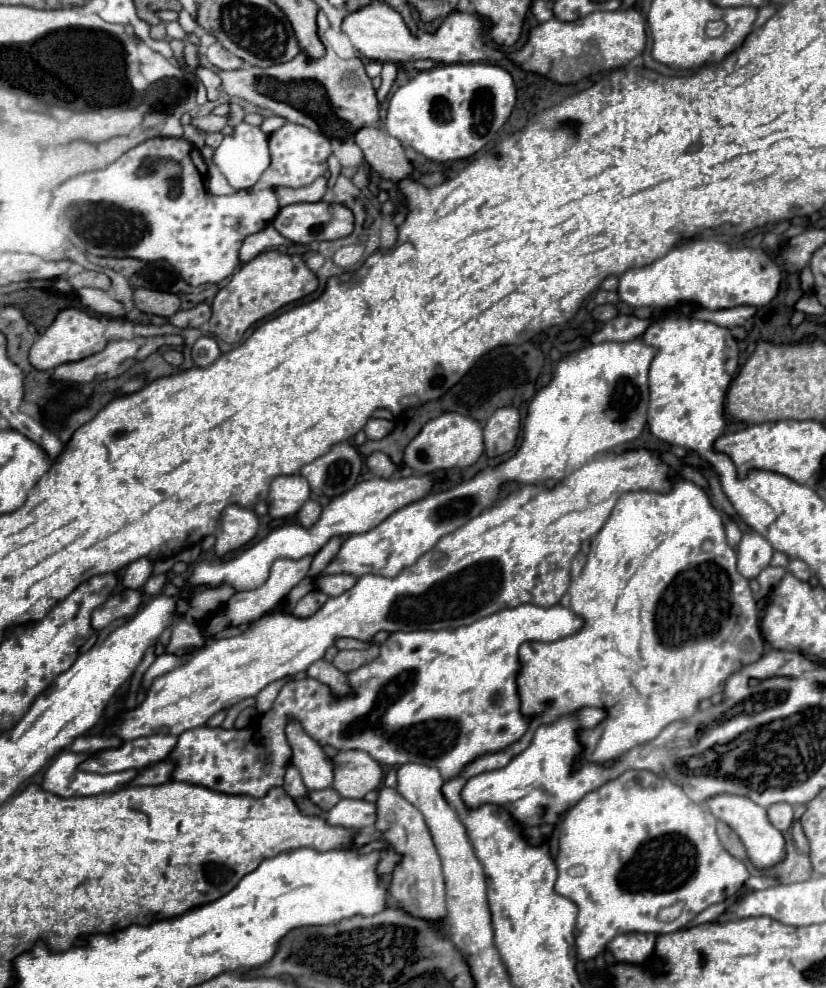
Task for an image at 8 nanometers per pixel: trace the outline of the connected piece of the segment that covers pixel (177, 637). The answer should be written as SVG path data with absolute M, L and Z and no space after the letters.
M184 619L178 620L172 626L171 640L165 650L165 653L174 653L180 648L192 646L194 648L202 648L206 645L206 638L202 636L201 628L190 624Z

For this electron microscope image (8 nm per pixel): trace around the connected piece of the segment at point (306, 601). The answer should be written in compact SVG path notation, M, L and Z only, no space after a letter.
M312 590L312 592L308 592L308 594L296 604L294 614L296 614L298 618L308 618L308 614L314 614L326 600L328 600L326 594L320 594L320 590Z

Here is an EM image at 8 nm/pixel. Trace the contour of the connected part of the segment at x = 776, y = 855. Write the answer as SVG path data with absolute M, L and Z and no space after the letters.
M718 794L716 798L712 798L712 802L706 802L706 806L718 820L726 822L740 836L754 868L768 870L786 858L786 840L782 832L770 824L764 806L758 806L750 798L740 798L734 794Z

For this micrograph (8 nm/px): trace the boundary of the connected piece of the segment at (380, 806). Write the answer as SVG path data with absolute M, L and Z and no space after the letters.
M382 786L376 800L376 830L384 830L384 840L396 854L400 854L400 860L392 870L392 882L390 882L392 908L400 908L406 914L422 918L430 924L442 922L446 918L442 864L434 848L432 836L426 828L424 816L410 802L406 802L394 788Z

